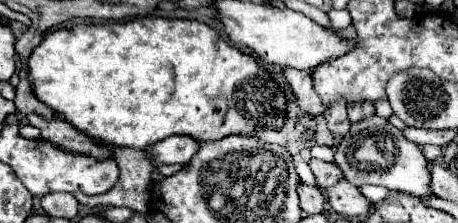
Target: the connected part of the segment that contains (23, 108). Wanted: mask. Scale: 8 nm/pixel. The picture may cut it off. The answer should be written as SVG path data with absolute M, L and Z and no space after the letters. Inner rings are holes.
M20 81L20 85L16 87L16 109L22 113L22 115L30 115L30 113L36 113L40 117L44 117L46 121L52 121L56 119L56 113L52 113L52 109L46 109L46 105L38 103L36 97L30 93L30 85L24 81Z

